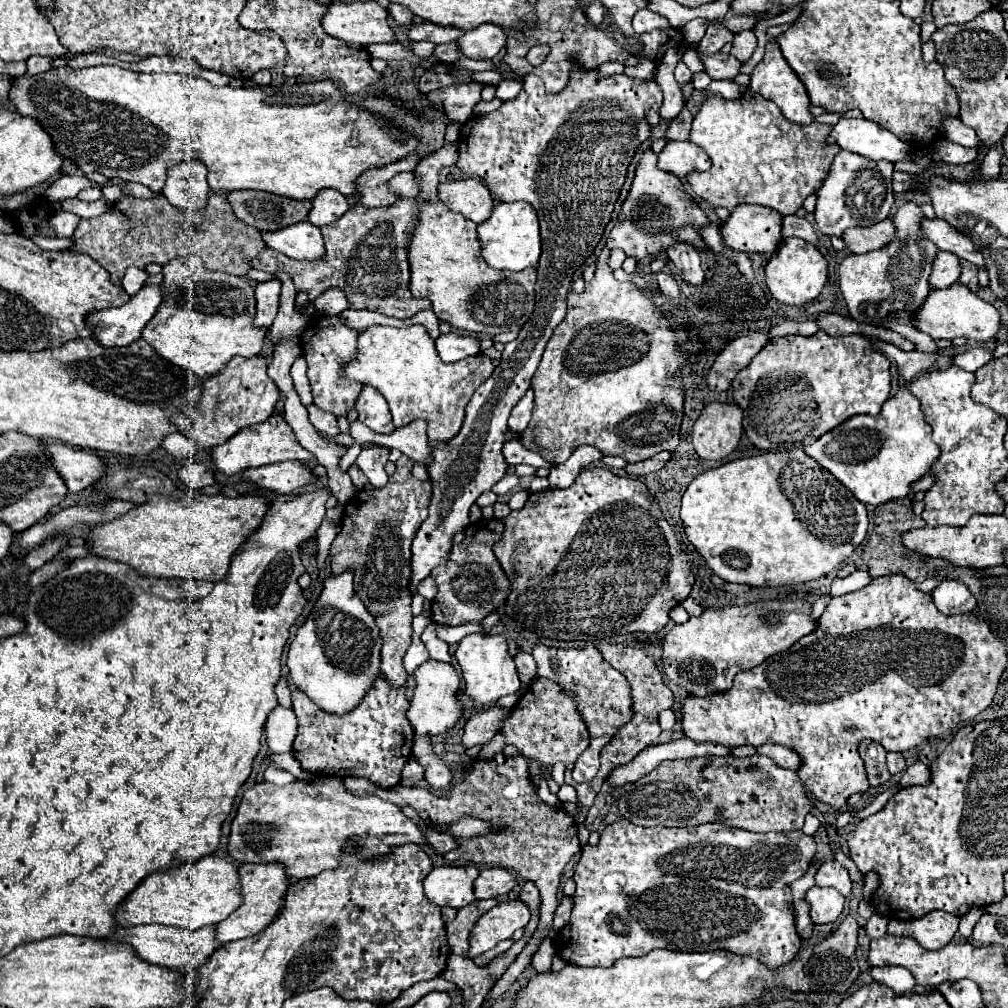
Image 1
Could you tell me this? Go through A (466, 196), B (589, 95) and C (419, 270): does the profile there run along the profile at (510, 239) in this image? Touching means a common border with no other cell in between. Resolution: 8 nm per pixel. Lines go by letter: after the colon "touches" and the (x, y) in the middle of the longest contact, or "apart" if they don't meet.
A: touches (489, 216)
B: touches (538, 222)
C: touches (488, 263)

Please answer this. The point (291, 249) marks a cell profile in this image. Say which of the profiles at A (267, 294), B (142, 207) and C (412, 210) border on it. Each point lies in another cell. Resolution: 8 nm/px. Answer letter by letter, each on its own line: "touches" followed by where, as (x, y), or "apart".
A: apart
B: touches (263, 240)
C: touches (302, 259)

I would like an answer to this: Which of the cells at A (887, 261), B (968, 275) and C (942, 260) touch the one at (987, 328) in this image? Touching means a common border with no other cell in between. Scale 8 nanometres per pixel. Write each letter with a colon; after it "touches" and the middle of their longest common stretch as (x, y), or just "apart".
A: touches (915, 315)
B: touches (967, 287)
C: touches (943, 288)

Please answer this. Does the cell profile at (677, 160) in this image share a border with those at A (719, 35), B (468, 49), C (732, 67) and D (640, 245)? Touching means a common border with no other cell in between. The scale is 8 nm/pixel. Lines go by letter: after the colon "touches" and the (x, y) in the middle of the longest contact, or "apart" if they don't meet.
A: apart
B: apart
C: apart
D: touches (665, 170)

